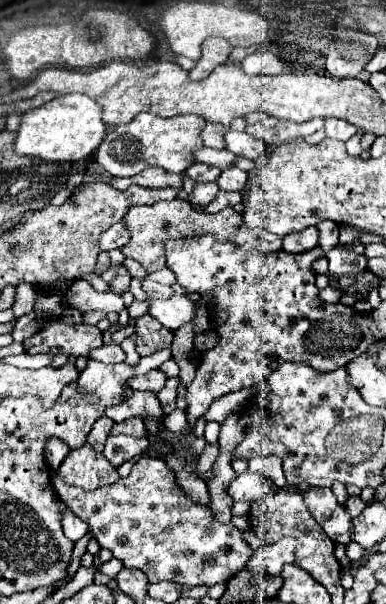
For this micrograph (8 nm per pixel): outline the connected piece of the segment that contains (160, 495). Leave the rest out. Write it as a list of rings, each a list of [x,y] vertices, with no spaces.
[[[143,456],[133,464],[127,478],[91,492],[71,486],[61,474],[53,474],[53,488],[75,516],[89,524],[91,534],[123,562],[125,568],[141,570],[149,582],[177,582],[187,586],[225,584],[233,574],[247,568],[253,550],[245,534],[233,524],[215,520],[207,506],[193,502],[175,482],[165,460]]]

